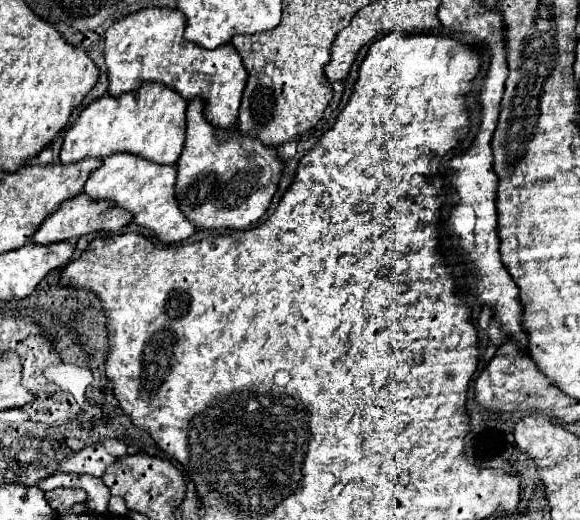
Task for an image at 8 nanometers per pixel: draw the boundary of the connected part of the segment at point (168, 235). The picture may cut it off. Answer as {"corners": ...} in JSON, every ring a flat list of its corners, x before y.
{"corners":[[107,156,101,166,89,174,83,192,91,200,109,200,121,210,133,214,133,224,143,226,155,234,163,244,177,244,195,234,195,228,185,220,175,202,175,166,159,166,139,160,139,156]]}

